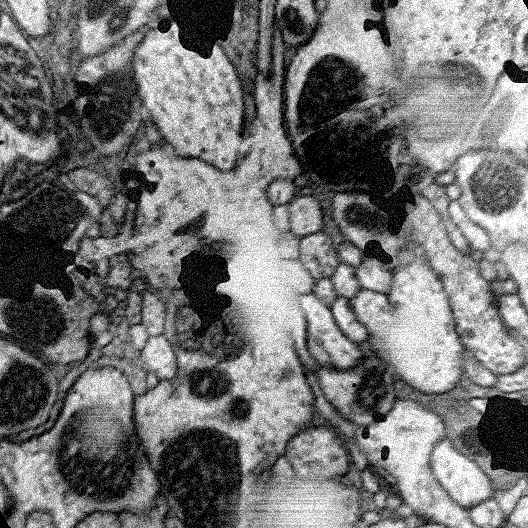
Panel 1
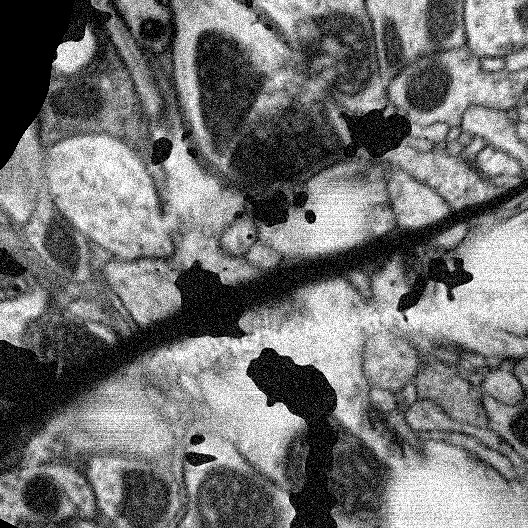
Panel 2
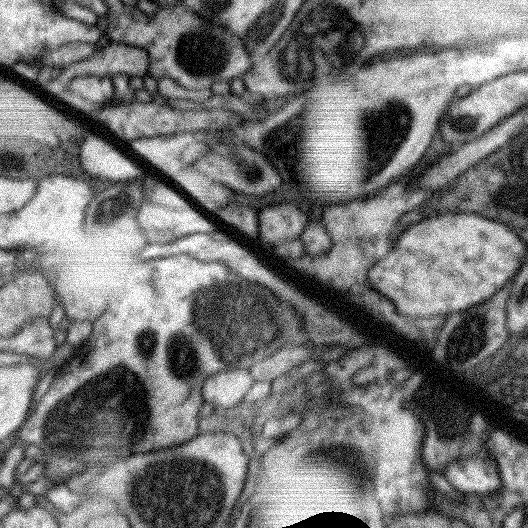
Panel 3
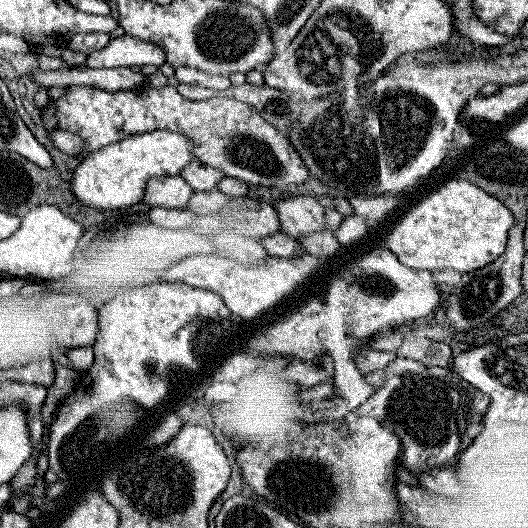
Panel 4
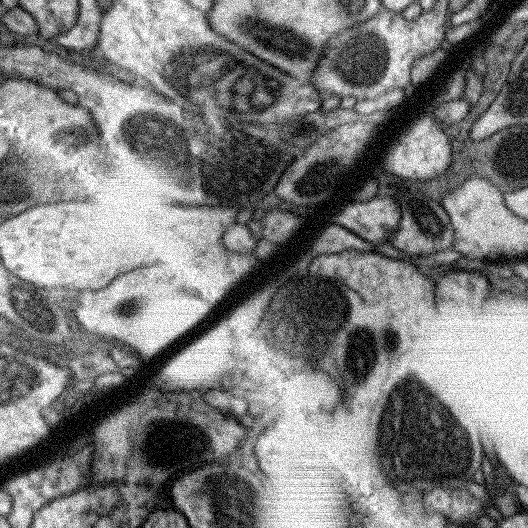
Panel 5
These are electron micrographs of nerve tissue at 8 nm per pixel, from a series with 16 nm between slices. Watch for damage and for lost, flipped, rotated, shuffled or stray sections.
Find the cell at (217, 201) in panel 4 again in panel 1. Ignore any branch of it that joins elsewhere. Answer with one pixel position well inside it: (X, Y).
(345, 284)

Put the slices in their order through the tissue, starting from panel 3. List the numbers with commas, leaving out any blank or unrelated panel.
3, 2, 1, 5, 4

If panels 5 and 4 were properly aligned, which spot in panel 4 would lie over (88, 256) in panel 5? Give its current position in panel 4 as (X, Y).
(421, 234)

